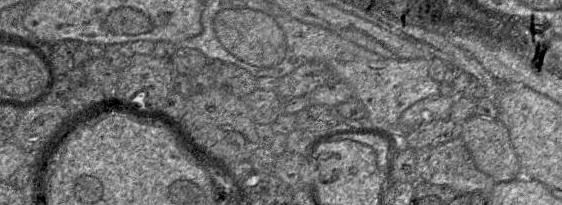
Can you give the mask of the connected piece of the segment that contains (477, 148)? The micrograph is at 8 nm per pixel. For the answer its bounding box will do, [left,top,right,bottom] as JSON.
[460,115,523,183]

